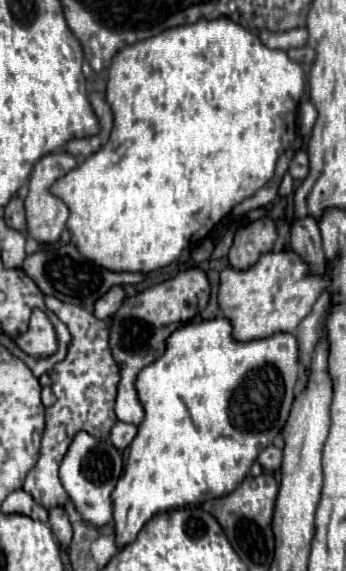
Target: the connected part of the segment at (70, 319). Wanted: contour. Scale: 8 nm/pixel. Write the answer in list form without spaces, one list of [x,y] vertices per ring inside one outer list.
[[[46,295],[44,303],[50,311],[56,313],[60,321],[66,323],[70,331],[70,345],[66,357],[58,361],[50,371],[52,391],[58,397],[58,401],[46,409],[46,429],[44,429],[44,445],[40,449],[40,459],[28,471],[22,489],[34,495],[34,499],[38,499],[38,503],[42,503],[46,509],[50,509],[56,505],[64,505],[68,501],[68,495],[58,479],[58,467],[68,451],[70,439],[82,429],[94,437],[108,439],[110,427],[116,423],[114,399],[116,399],[120,371],[108,347],[108,327],[104,321],[94,319],[94,315],[88,313],[86,309],[74,307],[72,303],[62,303],[52,295]]]

